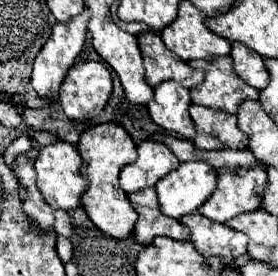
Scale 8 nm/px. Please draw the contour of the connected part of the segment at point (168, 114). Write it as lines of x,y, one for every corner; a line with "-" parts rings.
165,81
165,83
161,83
161,87
155,89
155,95
149,101
147,109
149,109
151,119
161,129
193,141
197,131
195,131
195,123
189,115
189,105
191,105
189,91
185,87
181,87
179,83

